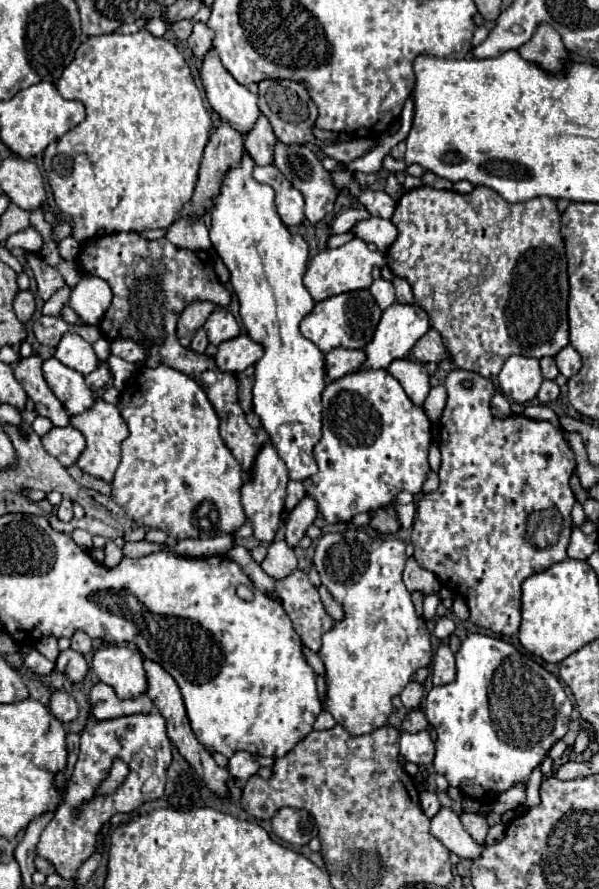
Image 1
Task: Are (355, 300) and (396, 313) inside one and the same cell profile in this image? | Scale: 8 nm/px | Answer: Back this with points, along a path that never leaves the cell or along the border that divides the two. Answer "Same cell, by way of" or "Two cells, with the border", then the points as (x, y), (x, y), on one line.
Two cells, with the border (364, 350), (364, 347), (372, 340), (383, 312)

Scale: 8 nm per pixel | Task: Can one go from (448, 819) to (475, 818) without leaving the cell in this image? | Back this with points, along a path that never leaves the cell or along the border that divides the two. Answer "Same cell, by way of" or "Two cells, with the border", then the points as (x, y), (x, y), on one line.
Two cells, with the border (460, 815), (460, 821), (462, 821), (464, 829), (472, 836), (472, 839), (474, 839), (476, 843), (483, 844)

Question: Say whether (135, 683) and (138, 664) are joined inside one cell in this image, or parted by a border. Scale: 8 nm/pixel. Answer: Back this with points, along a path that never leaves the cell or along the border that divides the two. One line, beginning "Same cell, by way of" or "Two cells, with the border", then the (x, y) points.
Same cell, by way of (138, 674)

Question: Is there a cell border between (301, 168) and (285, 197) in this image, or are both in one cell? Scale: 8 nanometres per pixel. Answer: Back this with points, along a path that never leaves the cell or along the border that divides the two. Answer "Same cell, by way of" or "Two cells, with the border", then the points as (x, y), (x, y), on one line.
Two cells, with the border (273, 164), (302, 194), (305, 203), (305, 220)

